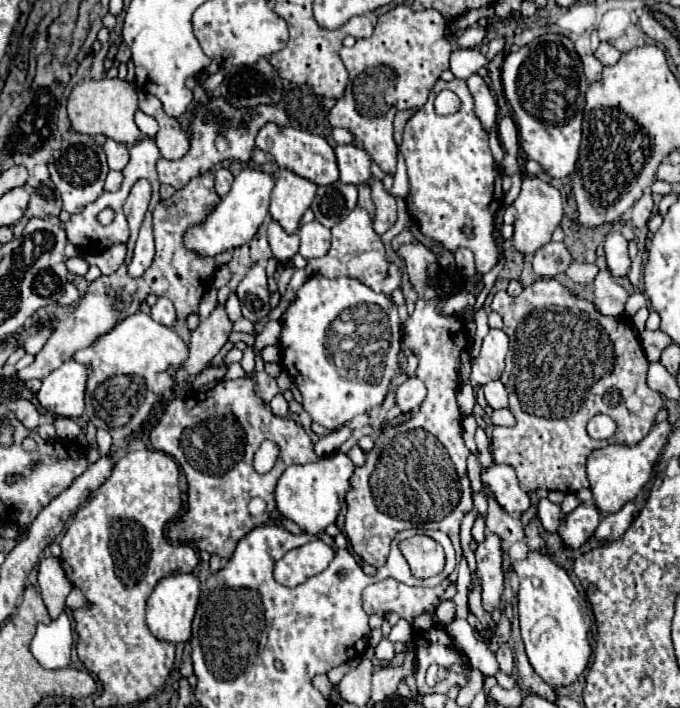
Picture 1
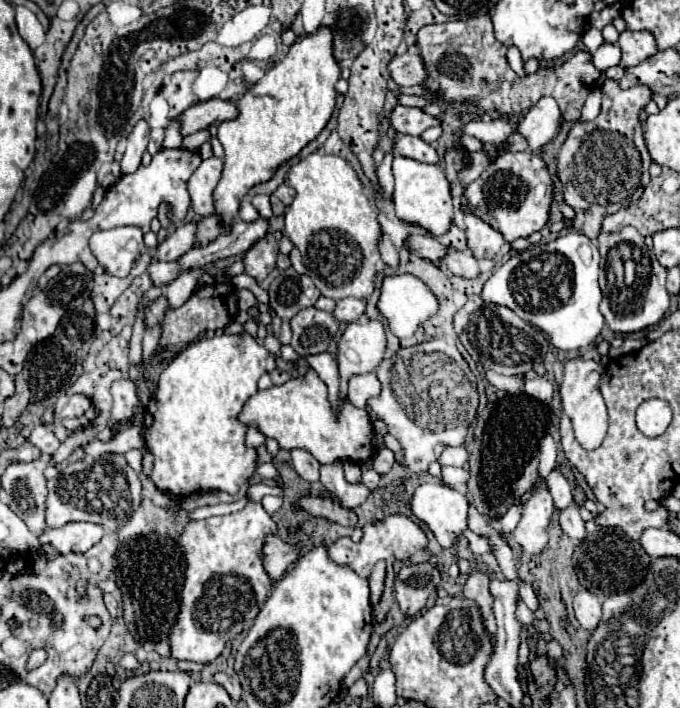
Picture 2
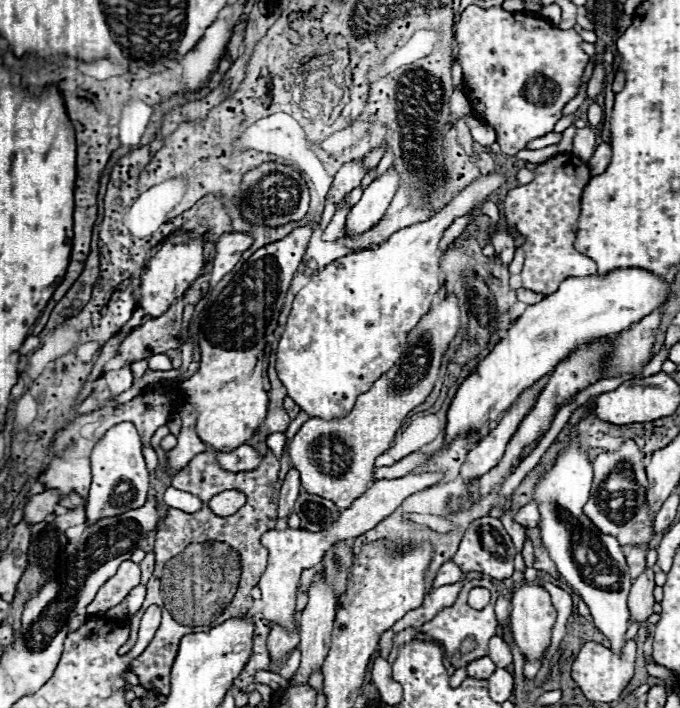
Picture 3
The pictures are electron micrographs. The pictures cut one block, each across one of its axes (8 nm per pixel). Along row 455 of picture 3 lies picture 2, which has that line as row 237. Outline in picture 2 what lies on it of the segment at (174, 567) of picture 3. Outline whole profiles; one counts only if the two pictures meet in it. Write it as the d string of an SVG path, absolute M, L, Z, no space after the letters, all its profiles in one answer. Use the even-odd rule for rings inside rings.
M216 216L198 220L198 246L206 246L210 240L222 234L222 224ZM266 234L246 252L244 256L246 274L262 282L276 268L276 258L278 258L278 242L274 240L272 234Z

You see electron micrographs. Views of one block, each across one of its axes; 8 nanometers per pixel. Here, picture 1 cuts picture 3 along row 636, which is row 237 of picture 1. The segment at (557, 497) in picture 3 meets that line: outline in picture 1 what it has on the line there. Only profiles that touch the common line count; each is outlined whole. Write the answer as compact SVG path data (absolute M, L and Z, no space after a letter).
M614 230L606 236L604 248L606 248L606 264L608 264L608 270L612 272L612 276L616 276L616 278L626 276L626 272L630 268L626 238L618 230Z

